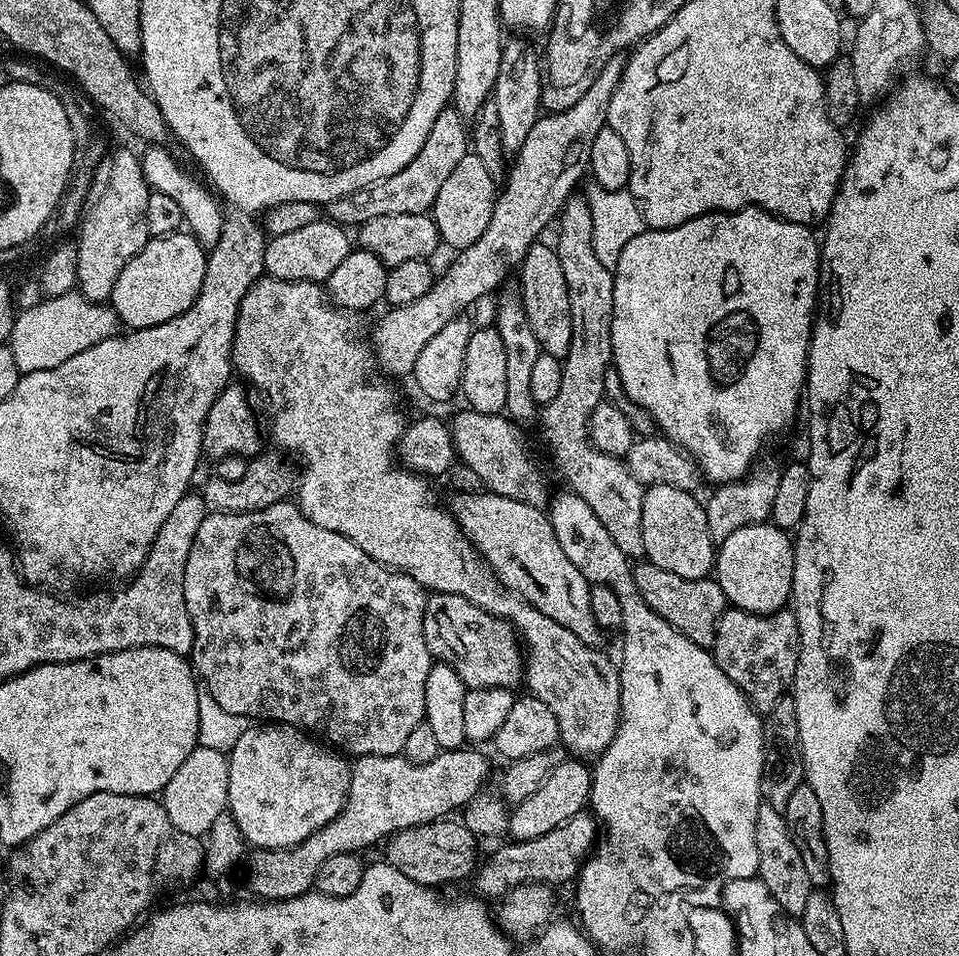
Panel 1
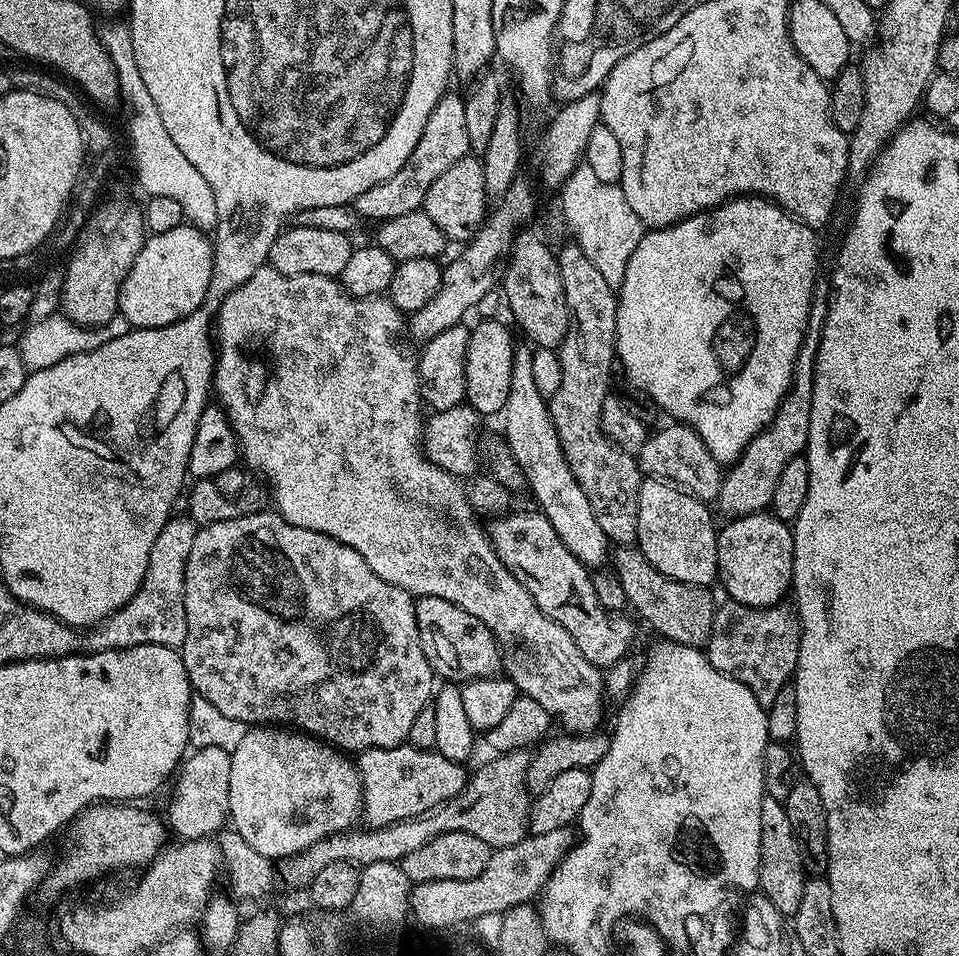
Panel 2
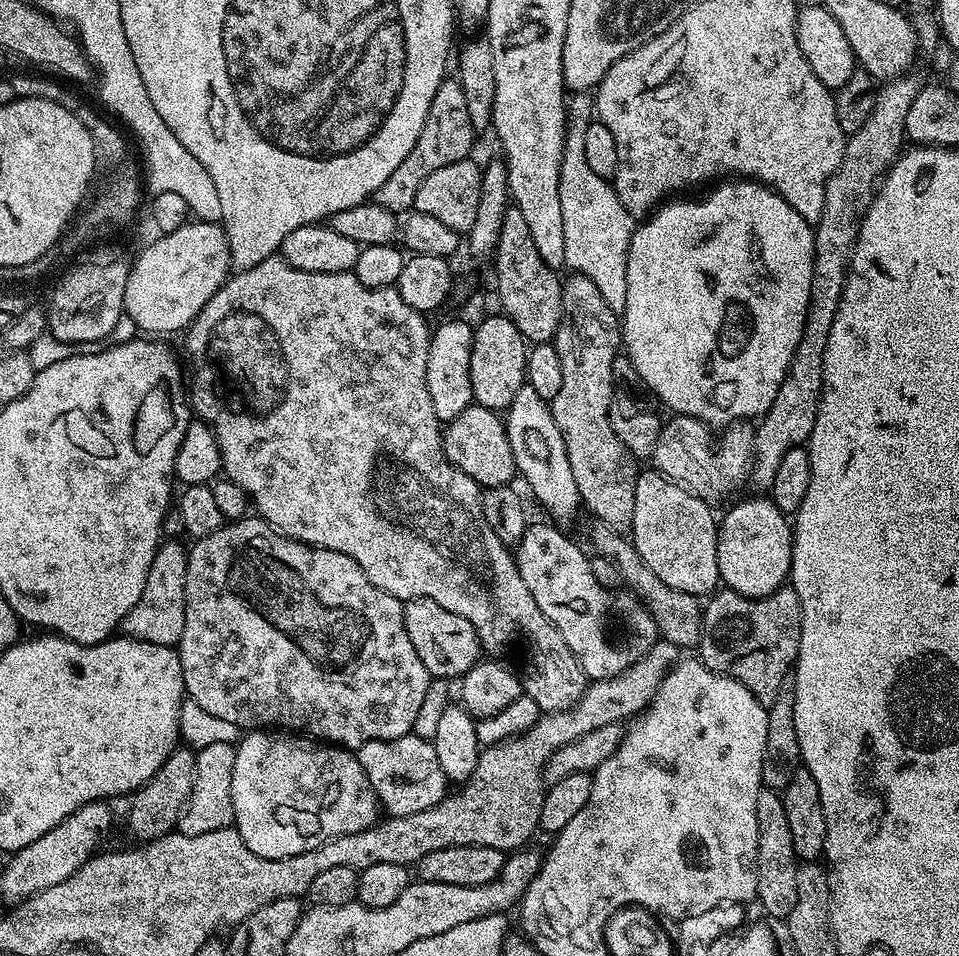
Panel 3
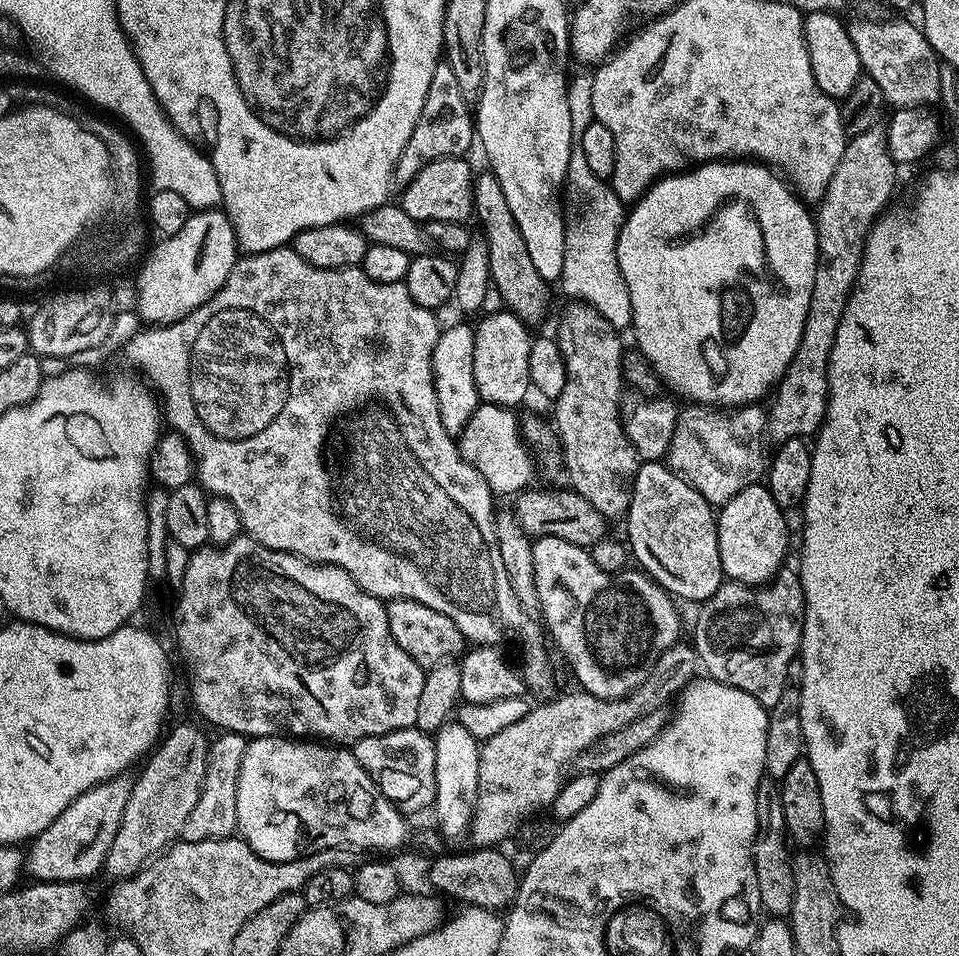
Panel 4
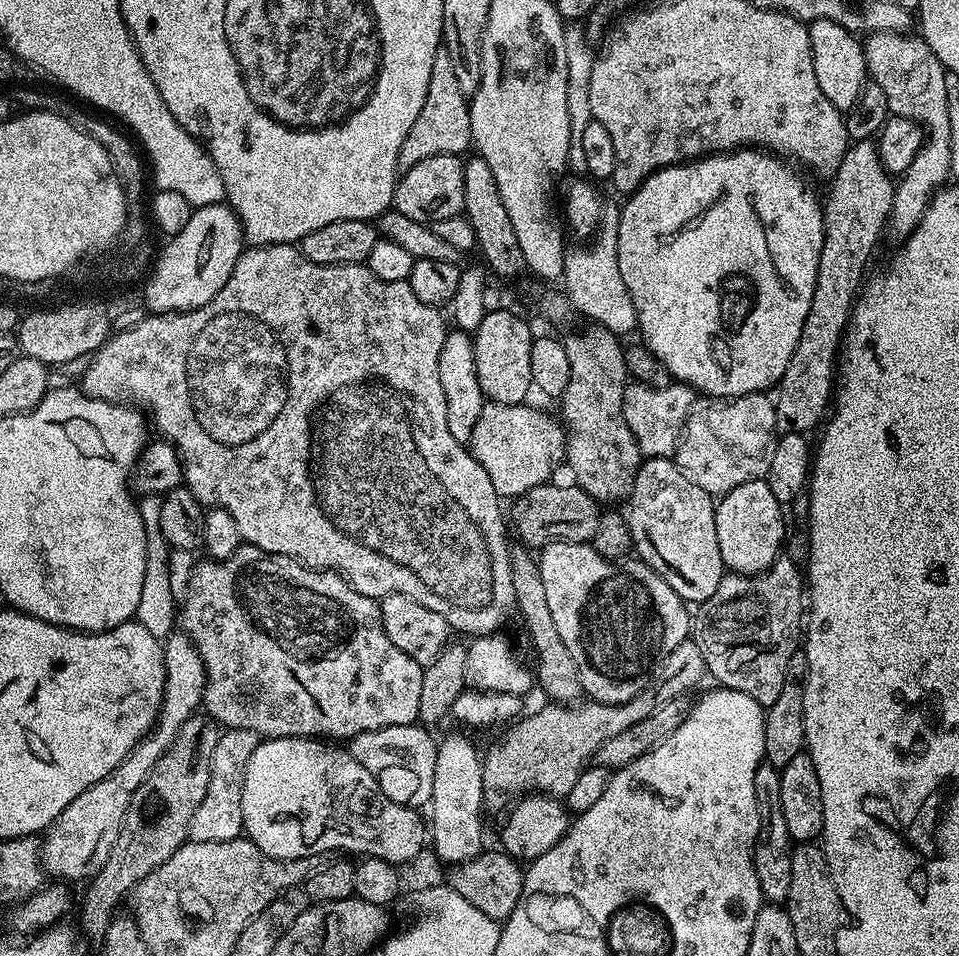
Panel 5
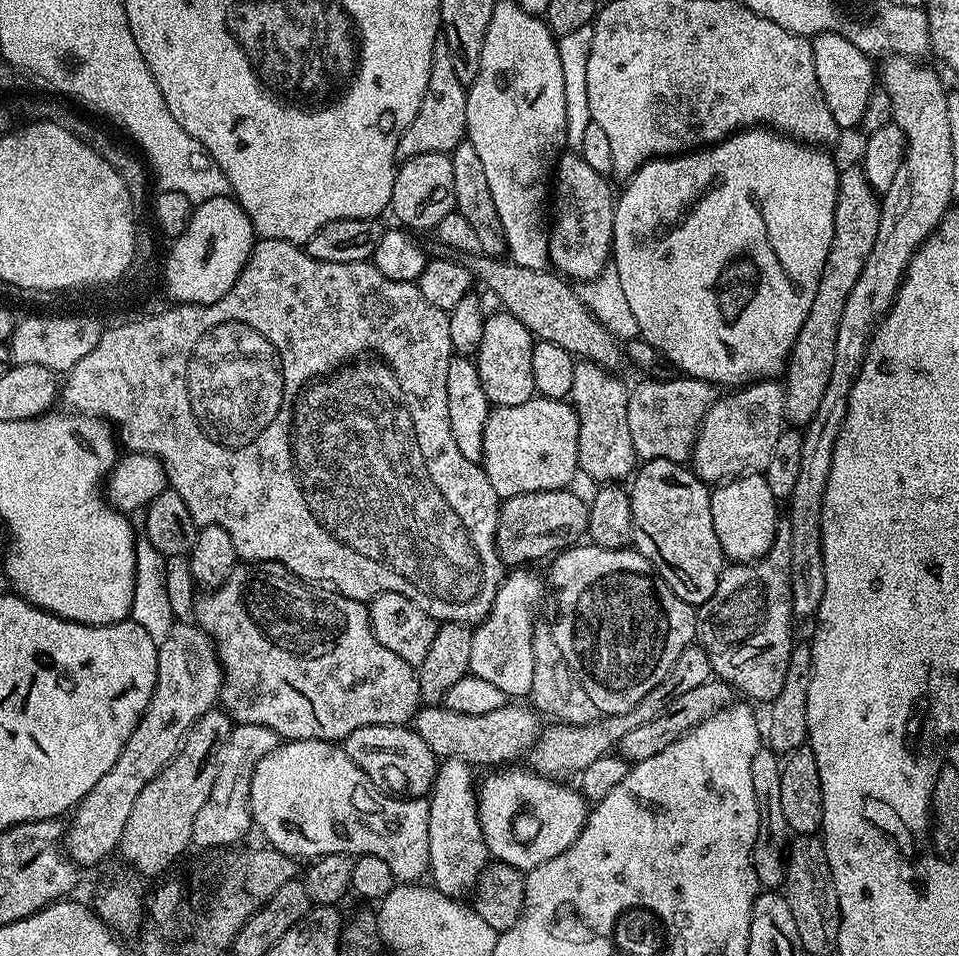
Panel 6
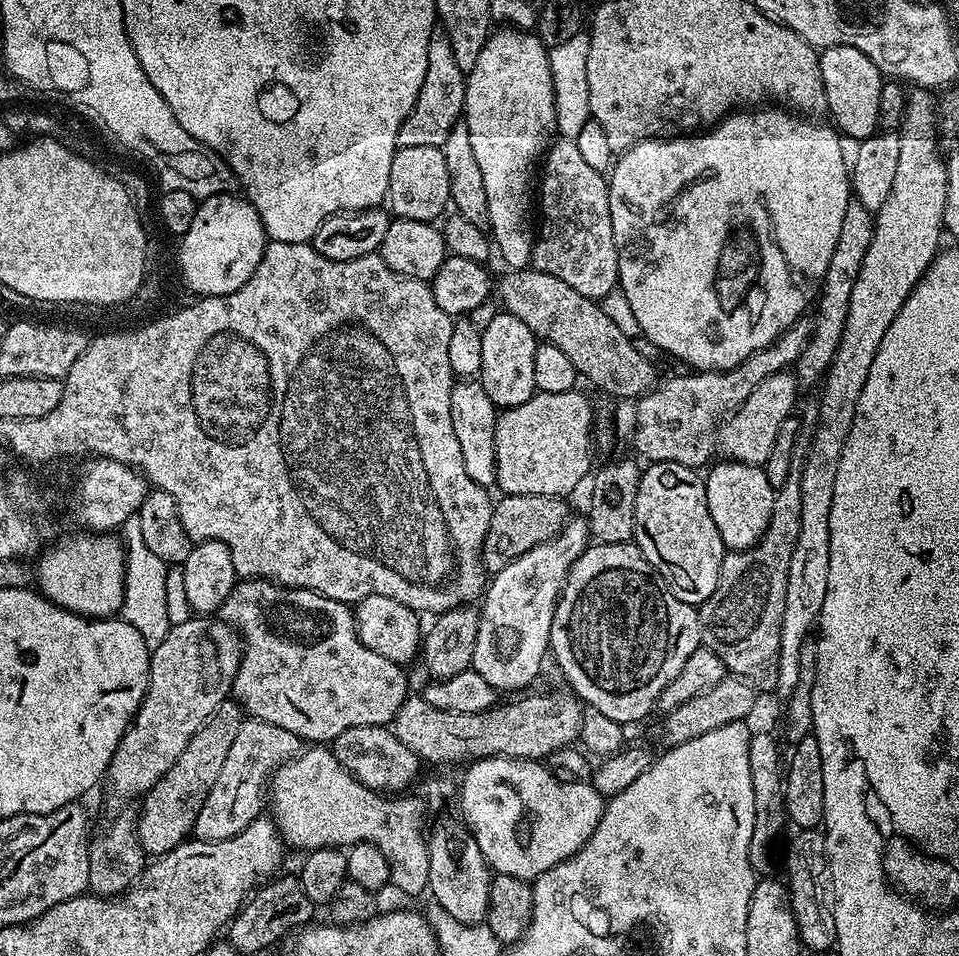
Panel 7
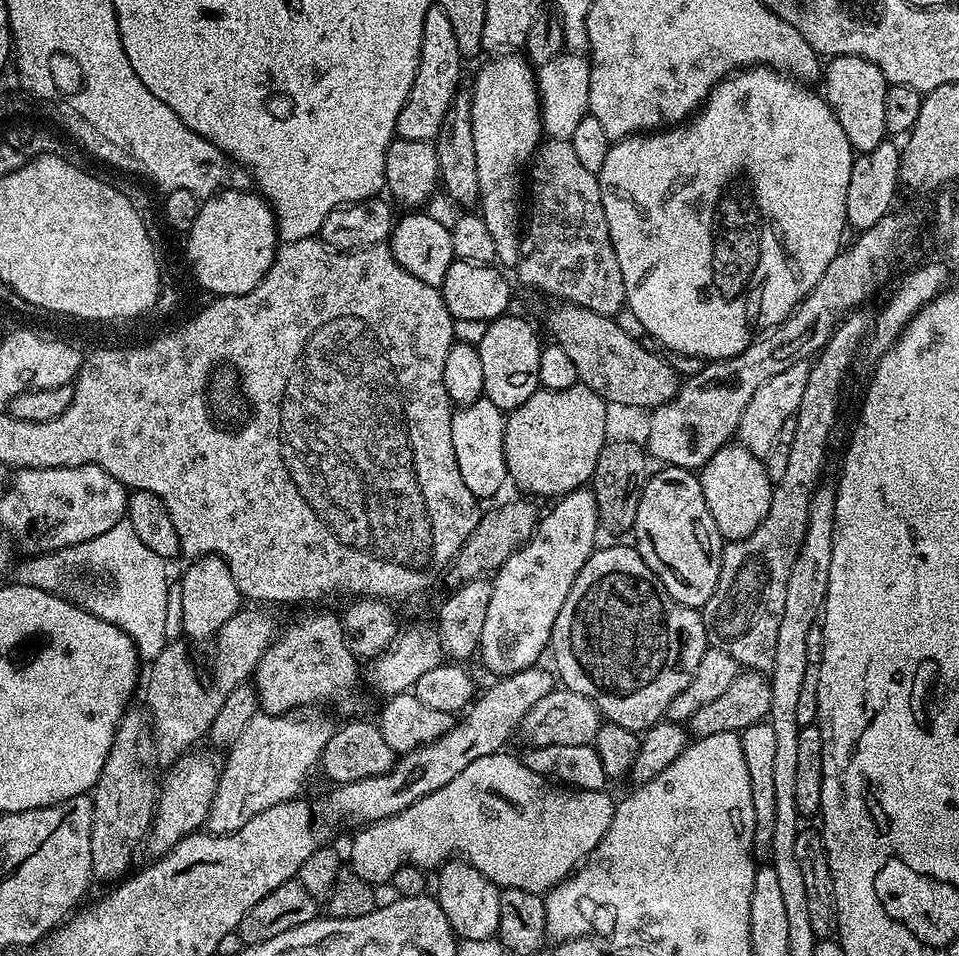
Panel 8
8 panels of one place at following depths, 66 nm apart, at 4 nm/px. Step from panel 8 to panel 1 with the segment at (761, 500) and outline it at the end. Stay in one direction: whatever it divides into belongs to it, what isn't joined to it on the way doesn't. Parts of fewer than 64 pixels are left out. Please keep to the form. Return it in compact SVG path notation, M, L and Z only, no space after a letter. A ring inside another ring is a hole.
M777 524L742 526L730 538L719 541L714 579L731 607L765 616L781 611L791 601L795 557L793 537Z

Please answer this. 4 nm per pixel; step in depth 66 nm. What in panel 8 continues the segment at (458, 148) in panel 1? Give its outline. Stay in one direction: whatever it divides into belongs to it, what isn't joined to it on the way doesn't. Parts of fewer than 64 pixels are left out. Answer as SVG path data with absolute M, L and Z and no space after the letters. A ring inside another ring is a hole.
M439 6L426 10L426 22L422 24L418 74L414 74L414 86L410 86L410 94L396 119L396 136L399 139L414 142L435 141L457 92L462 88L460 63L462 57L458 50L458 41L454 38L450 18L446 18L446 10Z

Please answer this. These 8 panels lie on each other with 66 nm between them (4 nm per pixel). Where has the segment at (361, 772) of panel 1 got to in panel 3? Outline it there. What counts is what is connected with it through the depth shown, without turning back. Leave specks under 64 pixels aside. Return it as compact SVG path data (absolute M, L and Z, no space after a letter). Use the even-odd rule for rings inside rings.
M409 734L393 740L366 742L354 753L373 787L379 807L389 817L418 814L418 810L432 808L449 791L448 775L442 770L442 762L438 762L438 754L430 740Z

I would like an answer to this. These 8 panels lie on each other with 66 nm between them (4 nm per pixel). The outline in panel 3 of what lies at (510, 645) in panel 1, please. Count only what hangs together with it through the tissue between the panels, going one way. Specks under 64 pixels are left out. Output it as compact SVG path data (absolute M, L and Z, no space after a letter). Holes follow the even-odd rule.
M425 596L403 601L403 605L404 625L410 646L418 650L418 658L422 658L422 666L426 666L429 677L459 678L481 659L480 636L471 622L462 618L462 614L454 614L454 610L446 610L446 606L438 606L438 602Z

